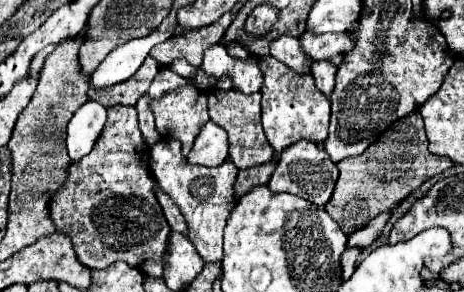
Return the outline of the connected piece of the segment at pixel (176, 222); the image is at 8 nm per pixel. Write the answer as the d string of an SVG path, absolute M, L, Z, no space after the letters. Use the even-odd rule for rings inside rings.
M155 185L155 195L159 199L159 205L163 207L163 213L165 213L165 219L167 223L171 225L173 231L179 231L179 233L187 233L187 225L185 225L185 217L181 215L181 211L177 209L177 205L167 197L167 193L163 193L159 189L159 185Z

